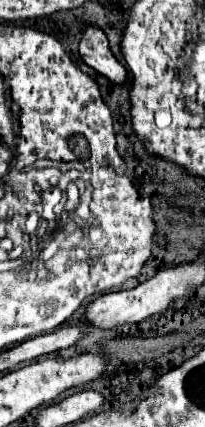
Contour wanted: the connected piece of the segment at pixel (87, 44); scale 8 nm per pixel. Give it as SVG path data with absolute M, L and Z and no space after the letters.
M88 26L80 40L80 56L82 60L94 68L98 74L106 76L114 84L124 84L128 78L126 68L114 58L108 46L108 38L100 28Z

